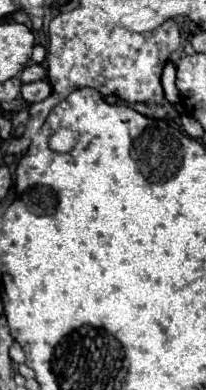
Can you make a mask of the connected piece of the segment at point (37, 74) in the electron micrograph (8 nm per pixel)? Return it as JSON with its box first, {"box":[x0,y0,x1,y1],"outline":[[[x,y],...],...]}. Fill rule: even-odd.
{"box":[19,63,45,83],"outline":[[[29,63],[21,73],[19,73],[19,79],[23,83],[31,83],[31,81],[37,81],[37,79],[43,79],[45,77],[45,69],[39,65],[39,63]]]}

